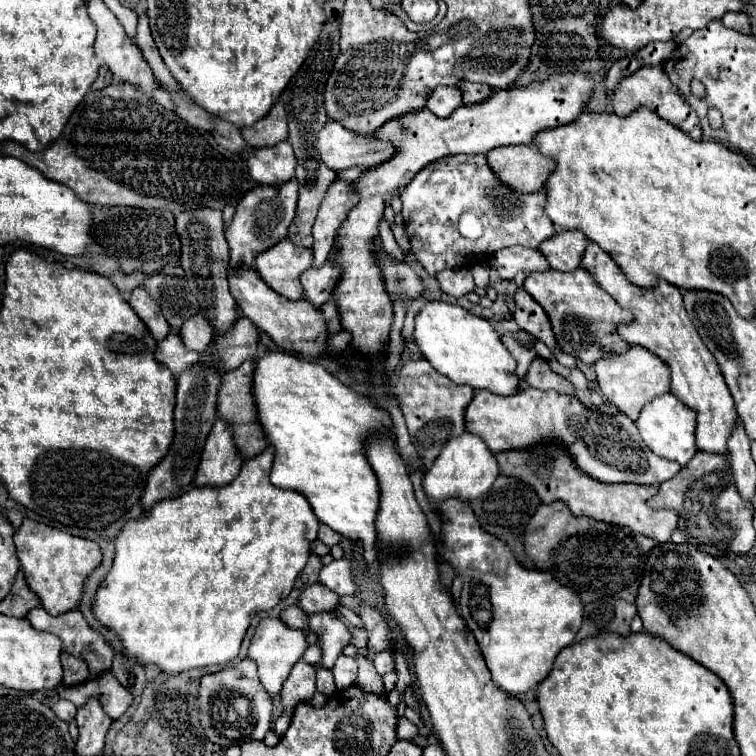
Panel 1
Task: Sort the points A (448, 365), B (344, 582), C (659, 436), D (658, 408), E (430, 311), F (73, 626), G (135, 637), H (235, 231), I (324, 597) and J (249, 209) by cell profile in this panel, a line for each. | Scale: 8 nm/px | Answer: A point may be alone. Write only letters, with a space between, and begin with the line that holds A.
A E
B
C D
F
G
H J
I

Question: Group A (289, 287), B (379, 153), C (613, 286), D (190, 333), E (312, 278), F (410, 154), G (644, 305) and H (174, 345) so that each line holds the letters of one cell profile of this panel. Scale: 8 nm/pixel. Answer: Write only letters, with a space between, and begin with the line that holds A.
A
B
C G
D
E
F
H

